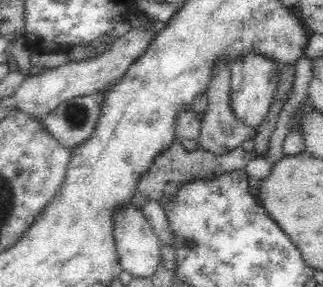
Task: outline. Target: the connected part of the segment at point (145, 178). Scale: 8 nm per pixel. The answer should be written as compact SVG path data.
M176 138L167 146L165 151L152 162L149 171L144 171L137 180L137 192L141 192L146 199L154 199L162 204L166 199L173 197L180 185L192 179L201 179L202 177L213 177L228 173L231 170L244 169L245 166L254 158L268 158L270 150L264 156L258 156L253 152L246 152L241 146L230 150L228 154L213 154L201 146L194 152L189 152L182 145L182 138Z

